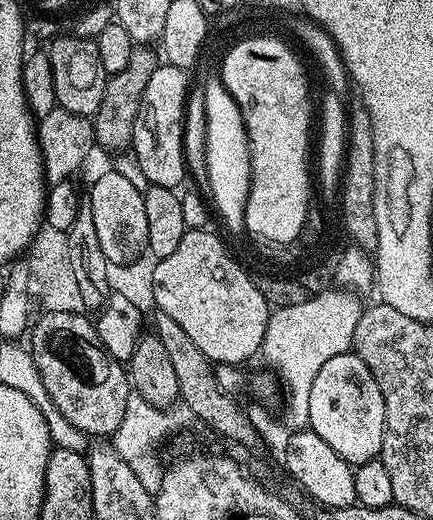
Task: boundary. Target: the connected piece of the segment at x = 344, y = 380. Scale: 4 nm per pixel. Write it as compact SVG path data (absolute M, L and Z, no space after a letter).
M355 353L330 357L322 369L318 369L318 377L314 377L314 385L310 388L310 417L308 427L338 457L348 463L359 465L377 458L382 449L382 433L386 421L386 405L382 401L382 389L378 389L378 381L374 381L374 373L366 369L366 361L362 361Z

